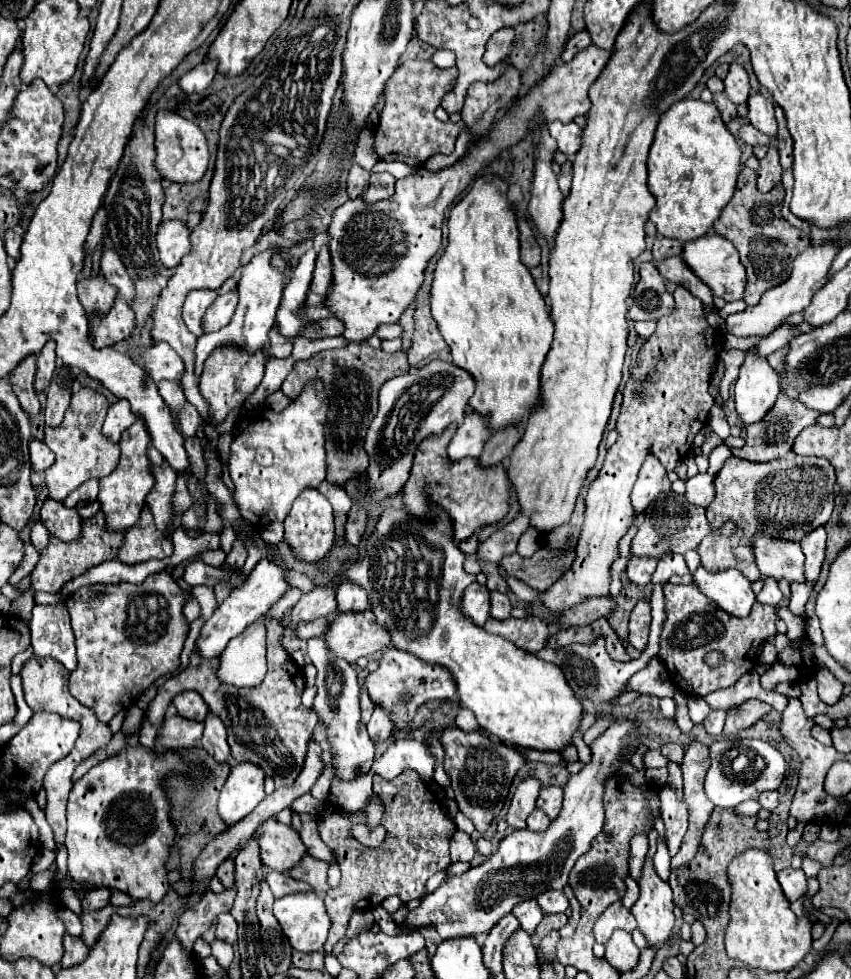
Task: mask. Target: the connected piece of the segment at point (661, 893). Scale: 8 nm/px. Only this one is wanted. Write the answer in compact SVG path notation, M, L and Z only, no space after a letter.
M644 862L644 872L638 884L640 898L632 906L632 914L636 916L638 930L646 936L648 946L660 948L670 938L674 926L674 902L670 884L658 878L652 862Z

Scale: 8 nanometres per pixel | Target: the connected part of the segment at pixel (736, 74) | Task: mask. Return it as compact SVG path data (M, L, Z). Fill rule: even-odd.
M730 64L730 72L724 80L724 86L726 86L726 94L728 98L738 106L738 104L744 104L750 96L750 84L748 84L748 74L746 70L740 66L740 64Z

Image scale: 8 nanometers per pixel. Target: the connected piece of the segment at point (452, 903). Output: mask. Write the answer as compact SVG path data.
M616 720L602 732L592 748L592 760L578 774L570 776L564 786L564 802L560 816L552 820L548 830L514 830L508 834L498 850L480 866L472 866L460 876L448 877L420 906L409 911L402 926L434 926L442 940L458 936L478 938L490 932L506 914L512 912L516 902L536 898L548 890L562 890L568 884L568 874L574 862L588 852L592 840L604 826L604 782L626 764L640 746L638 724L630 720Z

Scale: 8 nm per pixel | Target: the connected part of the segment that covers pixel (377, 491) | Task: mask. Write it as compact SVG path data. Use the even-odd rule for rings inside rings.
M434 360L418 370L410 370L408 374L392 378L382 386L380 408L364 442L364 450L368 452L366 482L372 502L380 502L404 488L410 476L414 450L424 438L442 434L450 424L460 426L474 388L476 384L468 372L442 360Z

